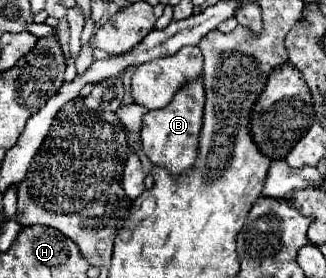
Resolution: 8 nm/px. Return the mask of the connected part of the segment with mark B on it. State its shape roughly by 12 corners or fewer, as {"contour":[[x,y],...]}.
{"contour":[[184,83],[142,117],[142,149],[180,175],[194,163],[204,87]]}

